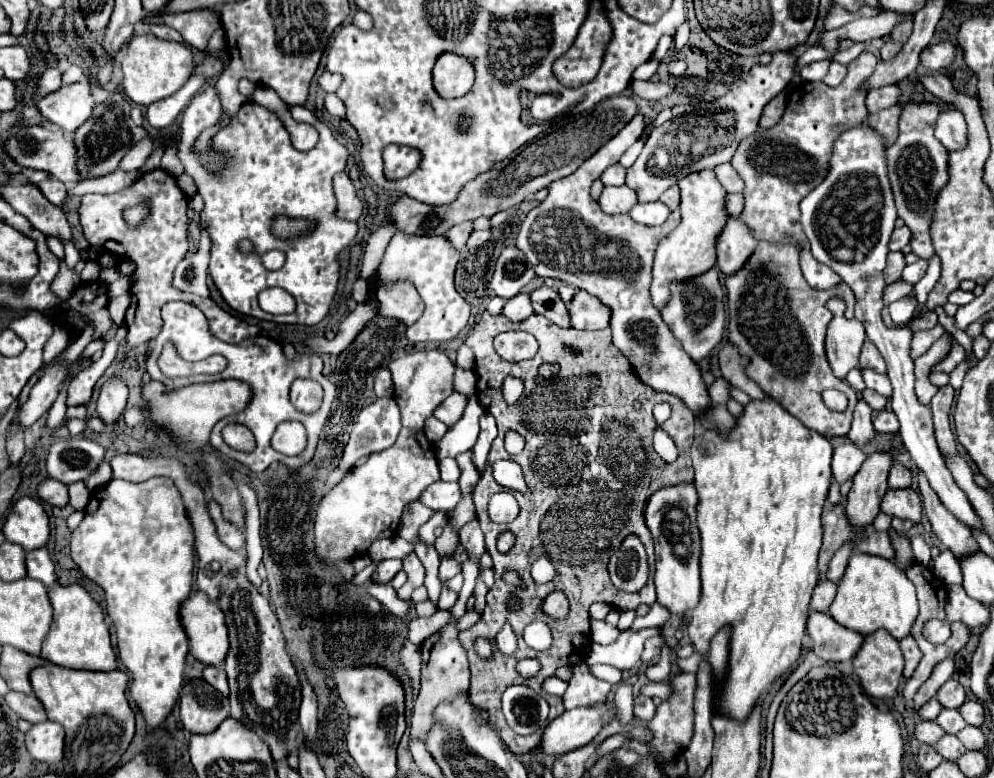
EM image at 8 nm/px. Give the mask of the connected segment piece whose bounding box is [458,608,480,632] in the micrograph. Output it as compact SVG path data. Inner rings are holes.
M470 608L470 610L458 620L458 630L460 630L460 632L462 632L462 630L468 630L468 628L474 626L478 620L480 620L480 614L478 614L474 608Z

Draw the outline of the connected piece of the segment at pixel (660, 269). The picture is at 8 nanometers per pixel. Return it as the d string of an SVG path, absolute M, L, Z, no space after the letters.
M712 170L694 172L688 174L684 180L678 182L682 192L682 224L676 226L674 232L664 236L656 250L654 260L654 280L652 280L652 304L662 310L670 298L670 284L674 282L686 282L698 274L704 274L706 270L712 270L716 266L716 238L718 230L726 224L726 210L724 210L724 198L726 190L716 180Z

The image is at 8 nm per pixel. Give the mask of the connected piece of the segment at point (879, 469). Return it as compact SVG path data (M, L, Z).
M876 452L868 456L854 476L854 484L846 496L846 518L852 526L866 528L880 512L880 502L888 490L888 470L892 454Z

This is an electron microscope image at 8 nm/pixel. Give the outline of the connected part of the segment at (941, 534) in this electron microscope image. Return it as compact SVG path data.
M918 472L918 486L920 486L920 496L924 502L924 510L928 514L928 520L932 524L934 534L938 536L938 540L954 552L956 558L962 558L970 552L978 550L976 540L972 538L970 528L964 522L958 522L958 518L954 518L940 502L940 498L936 496L936 492L930 488L926 476L922 472Z

